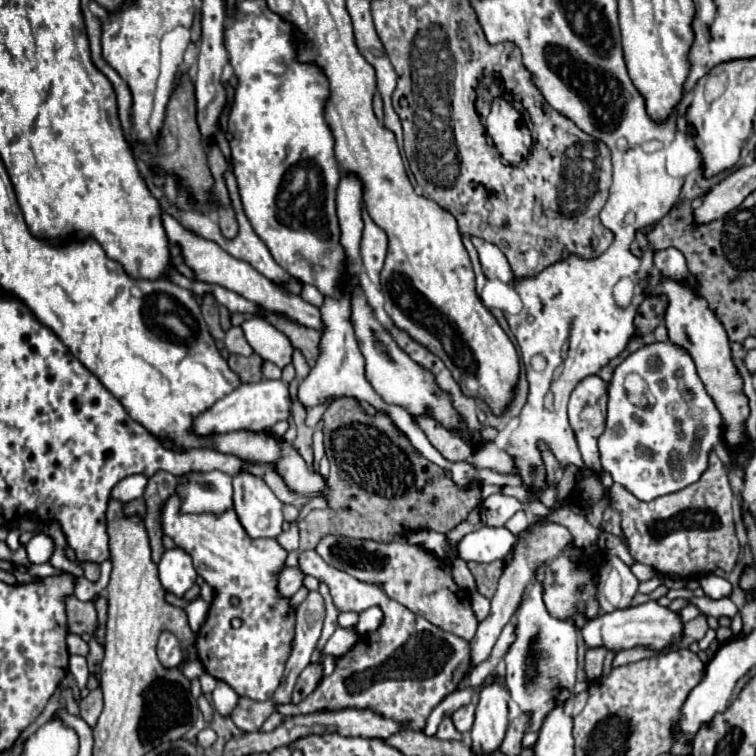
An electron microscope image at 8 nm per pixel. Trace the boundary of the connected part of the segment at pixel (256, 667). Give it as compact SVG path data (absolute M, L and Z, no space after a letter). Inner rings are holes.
M177 494L165 502L161 524L163 532L171 536L181 550L191 554L197 574L215 590L209 616L197 632L195 642L205 672L227 682L239 696L269 700L283 678L295 638L295 610L289 598L279 596L277 590L287 550L283 550L275 538L249 538L233 510L221 516L181 514ZM233 596L241 600L239 606L231 606ZM233 618L243 622L239 630L231 626Z

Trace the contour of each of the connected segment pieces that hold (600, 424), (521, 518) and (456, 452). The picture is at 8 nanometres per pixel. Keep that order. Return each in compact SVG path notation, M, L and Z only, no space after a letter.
M587 376L577 384L569 400L569 420L575 430L579 450L587 468L601 474L597 440L605 430L607 382L599 376Z
M519 510L511 520L507 520L507 524L505 524L513 534L519 534L519 532L523 532L527 526L529 526L529 522L527 522L527 516L525 516L525 512L523 510Z
M417 416L415 418L419 428L425 432L427 440L441 452L443 458L447 458L449 462L459 462L459 460L467 460L475 450L465 444L459 436L453 436L449 430L441 428L435 420L427 418L427 416Z

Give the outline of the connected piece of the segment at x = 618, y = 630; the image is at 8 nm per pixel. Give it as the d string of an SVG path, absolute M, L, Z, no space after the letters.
M649 600L639 606L629 606L623 610L615 610L611 614L603 614L595 620L587 620L579 628L579 632L589 650L605 648L609 652L619 652L619 650L641 646L653 652L661 652L669 648L673 642L679 642L683 638L683 620L679 612L673 612L667 606L661 606L659 602Z

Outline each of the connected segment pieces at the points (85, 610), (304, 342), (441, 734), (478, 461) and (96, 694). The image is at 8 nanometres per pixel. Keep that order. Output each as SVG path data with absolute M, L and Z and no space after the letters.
M75 596L67 598L67 618L69 618L69 632L71 634L83 634L87 632L89 636L95 634L95 626L99 626L97 622L97 610L93 606L93 602L81 602Z
M265 314L265 318L275 324L281 332L285 332L293 346L295 348L301 348L305 358L307 358L307 364L311 366L311 362L315 362L315 358L319 358L319 332L317 330L311 330L311 328L305 328L305 326L297 326L297 324L291 324L291 322L285 322L283 318L275 316L275 314Z
M445 718L441 724L439 724L439 730L435 734L439 740L461 740L461 734L455 730L451 718Z
M485 444L483 448L479 448L469 458L469 462L477 468L489 468L489 470L499 472L499 474L509 474L509 476L515 474L513 456L509 456L505 450L499 450L495 444Z
M95 688L93 692L89 692L89 696L79 702L79 708L81 708L81 718L89 726L95 726L99 714L103 710L103 694L101 694L101 688Z

